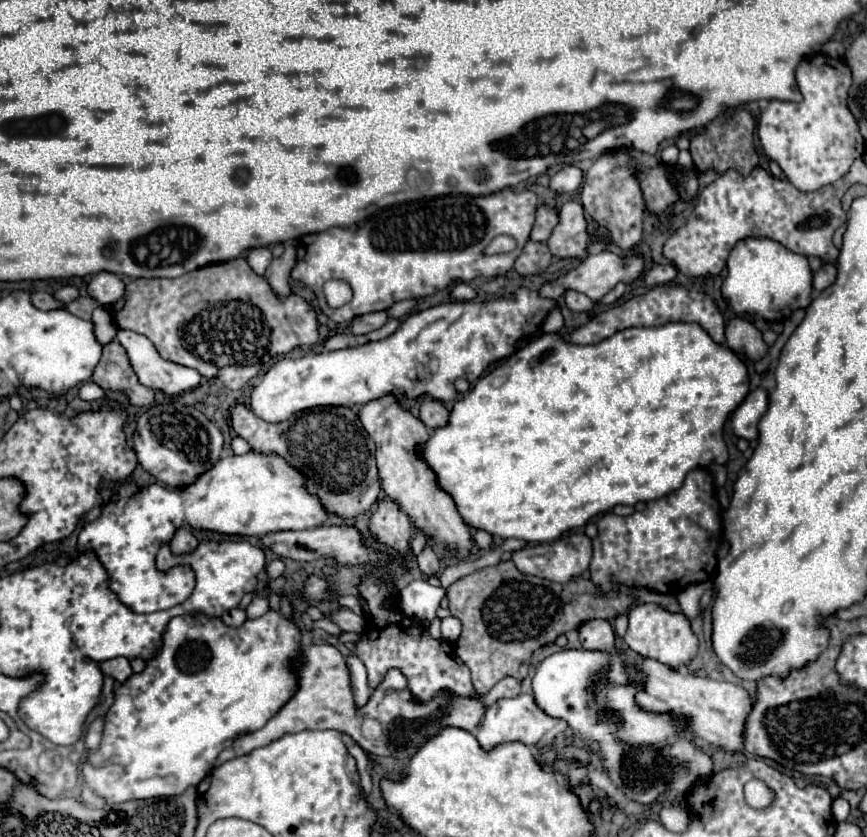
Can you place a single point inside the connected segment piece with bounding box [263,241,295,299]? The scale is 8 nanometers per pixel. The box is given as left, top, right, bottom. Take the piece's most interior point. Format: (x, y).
(277, 275)

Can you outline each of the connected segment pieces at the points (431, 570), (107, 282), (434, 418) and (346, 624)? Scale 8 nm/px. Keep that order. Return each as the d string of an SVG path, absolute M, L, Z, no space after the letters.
M427 545L425 547L425 551L417 557L417 565L419 565L419 569L421 569L421 573L425 573L425 575L437 575L439 573L439 559L437 559L437 555L433 553L433 549L431 549L431 545Z
M97 273L91 279L91 283L87 287L87 293L93 299L97 299L103 307L107 307L107 305L113 305L117 299L123 297L125 285L119 279L119 275L115 275L115 273Z
M425 399L419 409L419 419L425 423L425 427L429 431L433 431L433 429L445 425L445 421L449 419L449 411L445 409L445 405L441 401Z
M341 609L341 611L335 611L331 615L331 619L343 629L343 631L353 631L353 633L365 633L367 629L367 621L361 617L361 615L355 615L353 611L349 609Z

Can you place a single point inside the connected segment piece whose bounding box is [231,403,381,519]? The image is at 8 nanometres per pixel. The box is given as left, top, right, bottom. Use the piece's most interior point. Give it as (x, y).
(329, 447)

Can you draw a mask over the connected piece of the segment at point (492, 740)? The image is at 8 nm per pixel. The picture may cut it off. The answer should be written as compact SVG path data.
M521 693L513 699L501 699L491 709L487 709L483 721L479 723L479 727L475 731L475 737L483 749L491 749L493 745L501 745L501 743L509 743L509 741L519 741L519 743L533 747L555 725L557 725L557 719L549 717L545 711L541 711L533 699L533 695Z

